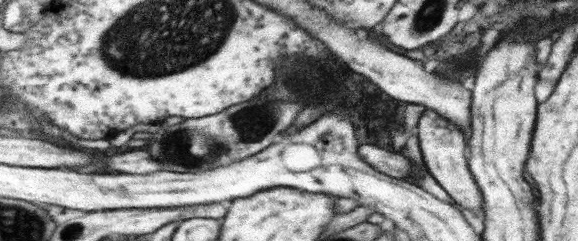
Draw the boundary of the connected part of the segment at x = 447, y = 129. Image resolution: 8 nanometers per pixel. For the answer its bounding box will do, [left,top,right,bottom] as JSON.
[420,109,482,214]

